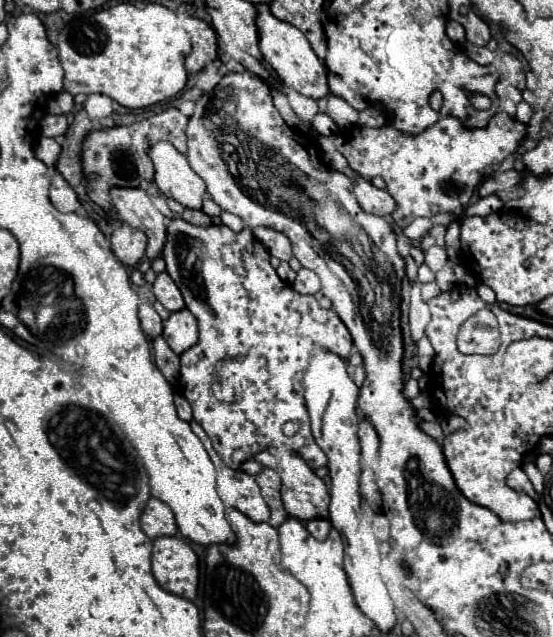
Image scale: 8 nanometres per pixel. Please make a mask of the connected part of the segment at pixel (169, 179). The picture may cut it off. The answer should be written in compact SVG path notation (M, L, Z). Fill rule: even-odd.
M155 142L147 154L155 166L153 182L159 186L163 196L175 198L185 208L201 210L207 188L205 182L193 172L187 158L169 142Z

